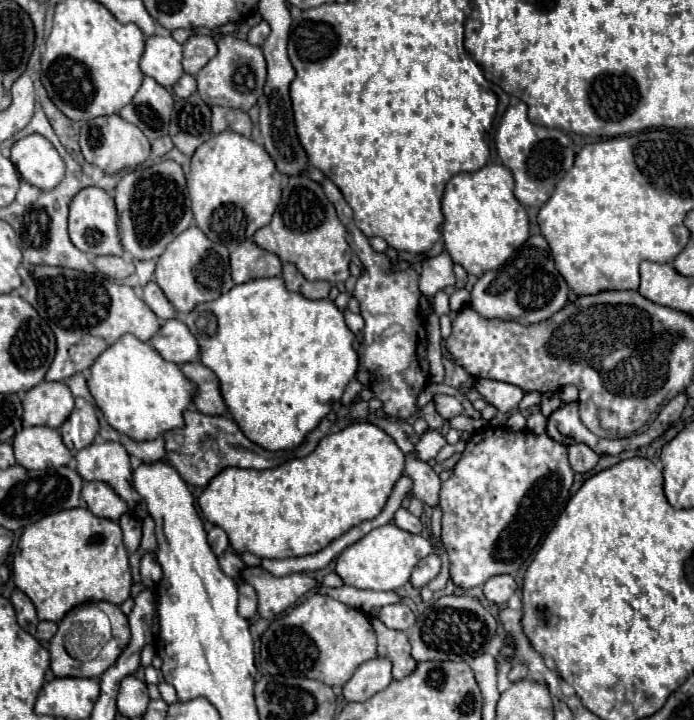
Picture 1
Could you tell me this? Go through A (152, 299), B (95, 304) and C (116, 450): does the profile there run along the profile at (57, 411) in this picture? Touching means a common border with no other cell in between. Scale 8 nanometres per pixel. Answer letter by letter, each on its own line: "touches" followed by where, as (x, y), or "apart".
A: apart
B: touches (54, 380)
C: apart

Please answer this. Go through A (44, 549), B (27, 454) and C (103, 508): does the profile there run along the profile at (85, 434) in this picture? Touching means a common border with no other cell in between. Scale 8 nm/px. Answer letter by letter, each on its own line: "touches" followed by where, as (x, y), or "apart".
A: apart
B: touches (63, 441)
C: apart

